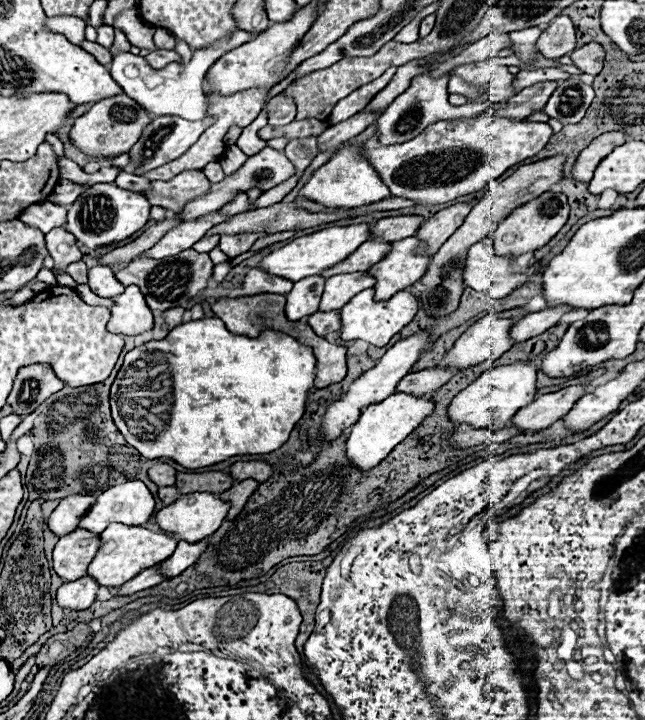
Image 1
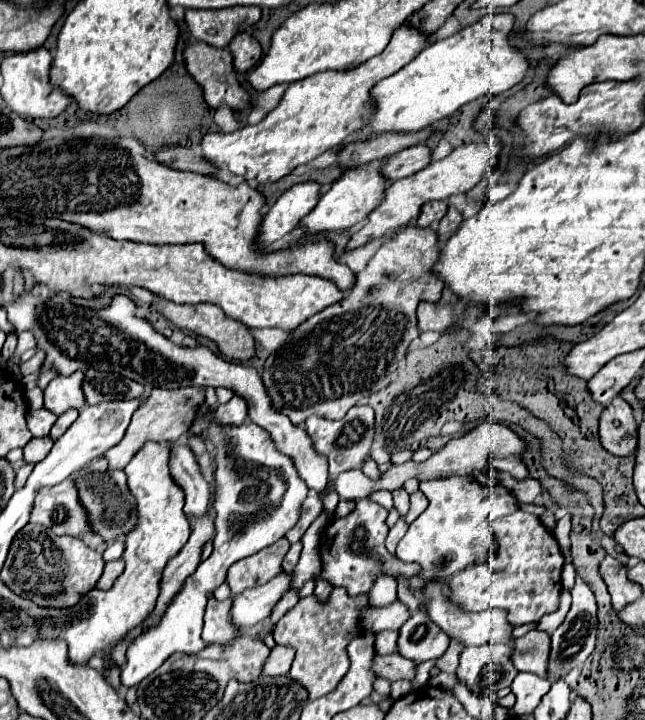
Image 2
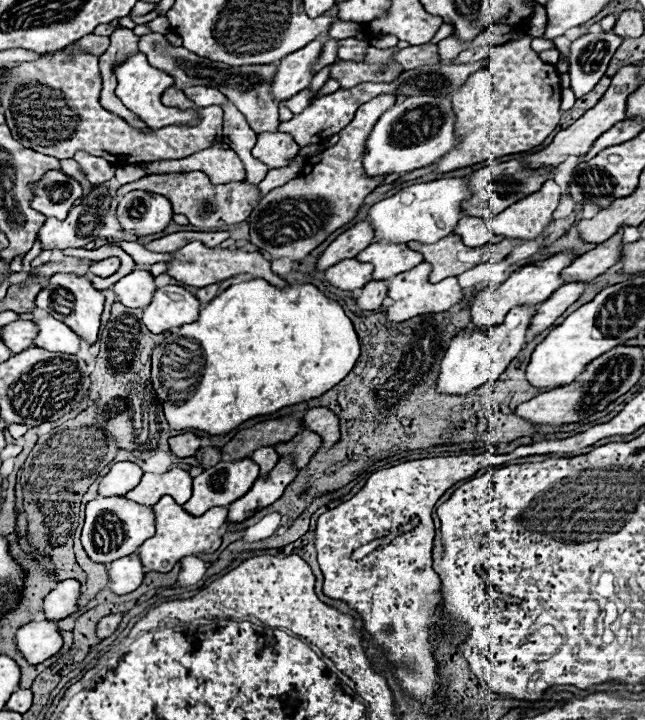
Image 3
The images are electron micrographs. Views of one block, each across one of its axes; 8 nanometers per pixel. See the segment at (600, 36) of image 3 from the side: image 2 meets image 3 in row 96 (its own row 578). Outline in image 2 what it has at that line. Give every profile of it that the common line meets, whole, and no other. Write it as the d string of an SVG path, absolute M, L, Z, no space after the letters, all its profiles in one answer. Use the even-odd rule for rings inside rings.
M576 576L576 584L572 588L572 608L566 614L564 624L550 636L550 658L548 658L548 674L546 678L550 682L566 678L574 668L578 668L594 650L594 640L596 640L596 628L598 628L598 618L596 618L596 600L590 590L590 586Z

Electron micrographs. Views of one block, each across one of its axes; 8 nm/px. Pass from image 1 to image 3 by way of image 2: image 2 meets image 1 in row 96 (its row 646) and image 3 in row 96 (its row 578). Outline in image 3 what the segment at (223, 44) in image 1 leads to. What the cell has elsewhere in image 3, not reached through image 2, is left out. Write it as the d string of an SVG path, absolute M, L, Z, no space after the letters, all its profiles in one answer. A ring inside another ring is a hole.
M184 88L184 94L200 108L212 106L212 104L224 104L226 96L222 92L218 92L216 88Z

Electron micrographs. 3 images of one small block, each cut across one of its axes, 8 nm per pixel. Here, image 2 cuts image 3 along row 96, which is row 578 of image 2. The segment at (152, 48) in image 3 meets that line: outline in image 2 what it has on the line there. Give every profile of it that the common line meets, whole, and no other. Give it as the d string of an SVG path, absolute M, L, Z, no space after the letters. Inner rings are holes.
M280 538L280 542L274 542L272 546L232 564L226 578L232 594L240 594L246 588L262 586L278 576L282 572L282 558L286 556L288 548L290 542L286 538Z

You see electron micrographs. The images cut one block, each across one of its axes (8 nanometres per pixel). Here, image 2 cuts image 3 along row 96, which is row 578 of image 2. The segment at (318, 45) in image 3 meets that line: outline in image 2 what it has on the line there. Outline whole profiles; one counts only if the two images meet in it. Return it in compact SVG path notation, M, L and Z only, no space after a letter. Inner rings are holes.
M280 574L264 586L256 586L236 594L232 598L232 610L230 610L232 624L236 628L248 628L252 624L266 620L274 604L290 588L290 580L292 580L290 574Z

